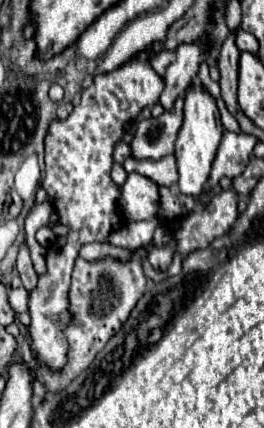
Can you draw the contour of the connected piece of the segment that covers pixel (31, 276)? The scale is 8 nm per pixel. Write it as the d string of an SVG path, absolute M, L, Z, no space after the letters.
M23 242L21 248L19 248L17 272L19 272L19 276L21 276L21 280L23 280L23 286L25 286L27 290L33 288L33 284L37 284L37 272L35 272L35 268L33 268L33 264L31 264L31 256L29 256L29 246L27 246L27 242Z

